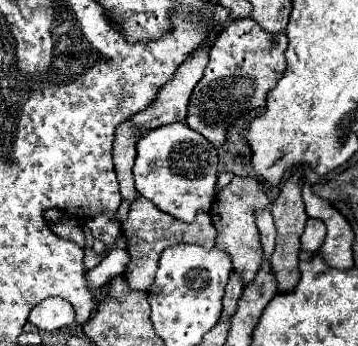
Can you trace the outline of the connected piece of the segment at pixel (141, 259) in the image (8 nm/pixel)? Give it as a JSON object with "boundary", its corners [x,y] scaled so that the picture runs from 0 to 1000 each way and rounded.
{"boundary":[[[380,566],[380,578],[363,590],[358,630],[341,642],[341,676],[352,688],[352,723],[363,734],[363,757],[358,757],[358,775],[346,786],[346,803],[358,809],[363,832],[402,838],[402,844],[425,827],[425,809],[430,809],[430,792],[436,792],[430,786],[436,763],[447,751],[447,734],[469,711],[553,705],[553,711],[570,711],[570,717],[598,717],[598,688],[603,688],[603,665],[592,653],[587,618],[559,613],[536,647],[520,647],[520,642],[503,642],[503,636],[458,618],[453,607],[441,607],[402,566]]]}

